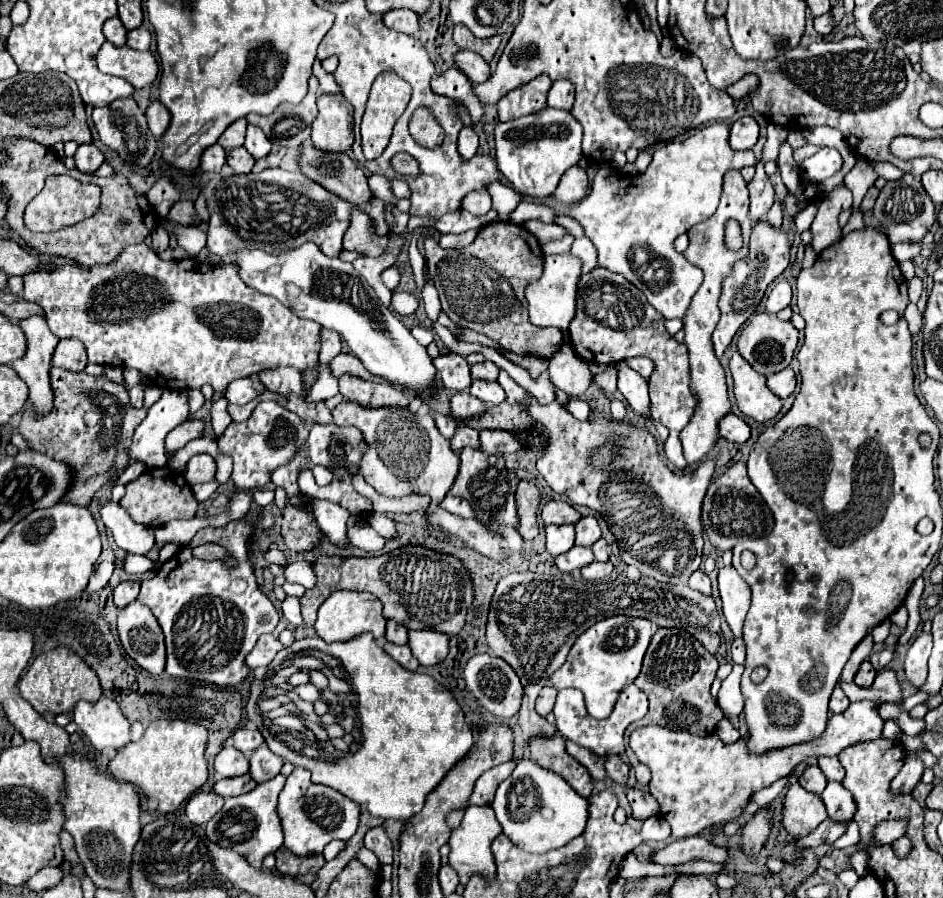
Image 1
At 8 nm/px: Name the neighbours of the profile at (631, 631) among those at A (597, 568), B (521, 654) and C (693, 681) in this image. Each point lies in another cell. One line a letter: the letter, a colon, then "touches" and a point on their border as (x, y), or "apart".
A: apart
B: touches (595, 623)
C: touches (644, 654)

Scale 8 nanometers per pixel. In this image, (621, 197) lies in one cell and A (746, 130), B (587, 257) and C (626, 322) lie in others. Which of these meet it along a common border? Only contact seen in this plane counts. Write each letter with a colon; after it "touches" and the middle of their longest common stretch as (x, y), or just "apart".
A: touches (730, 144)
B: touches (594, 247)
C: touches (636, 287)

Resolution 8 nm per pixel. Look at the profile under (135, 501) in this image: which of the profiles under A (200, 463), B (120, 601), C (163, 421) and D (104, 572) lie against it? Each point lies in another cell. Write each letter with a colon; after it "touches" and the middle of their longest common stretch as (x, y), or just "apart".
A: touches (187, 481)
B: apart
C: touches (157, 467)
D: apart

